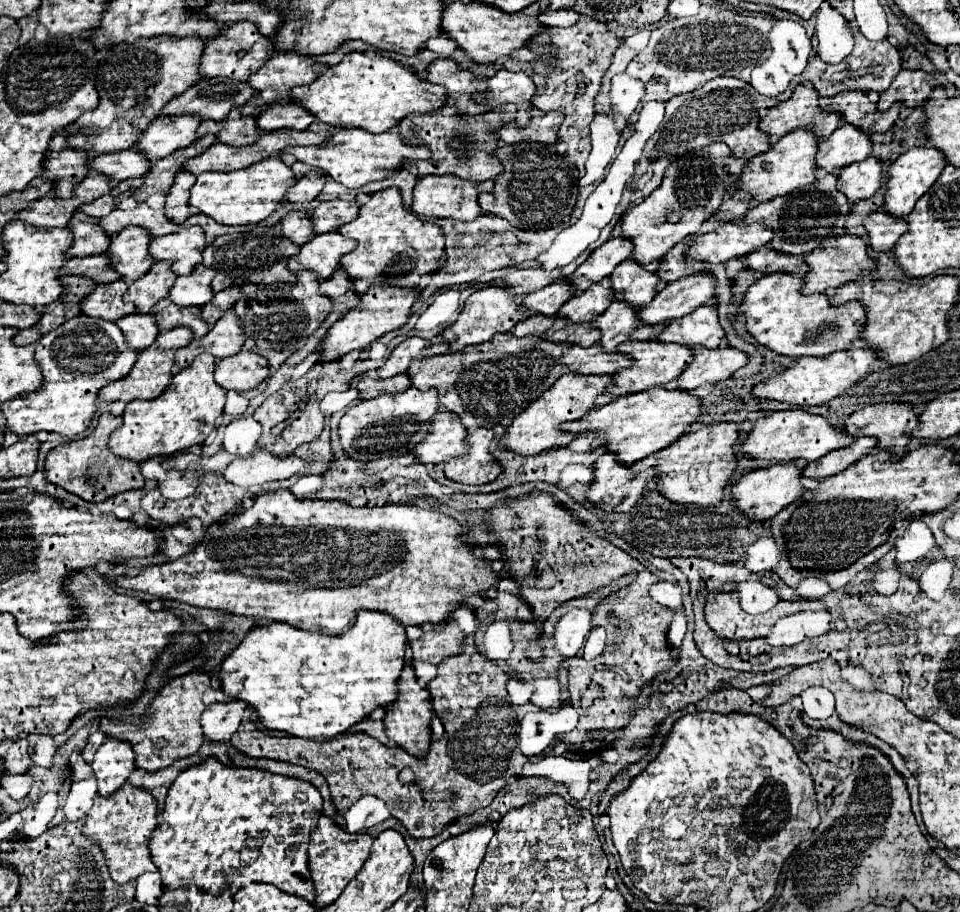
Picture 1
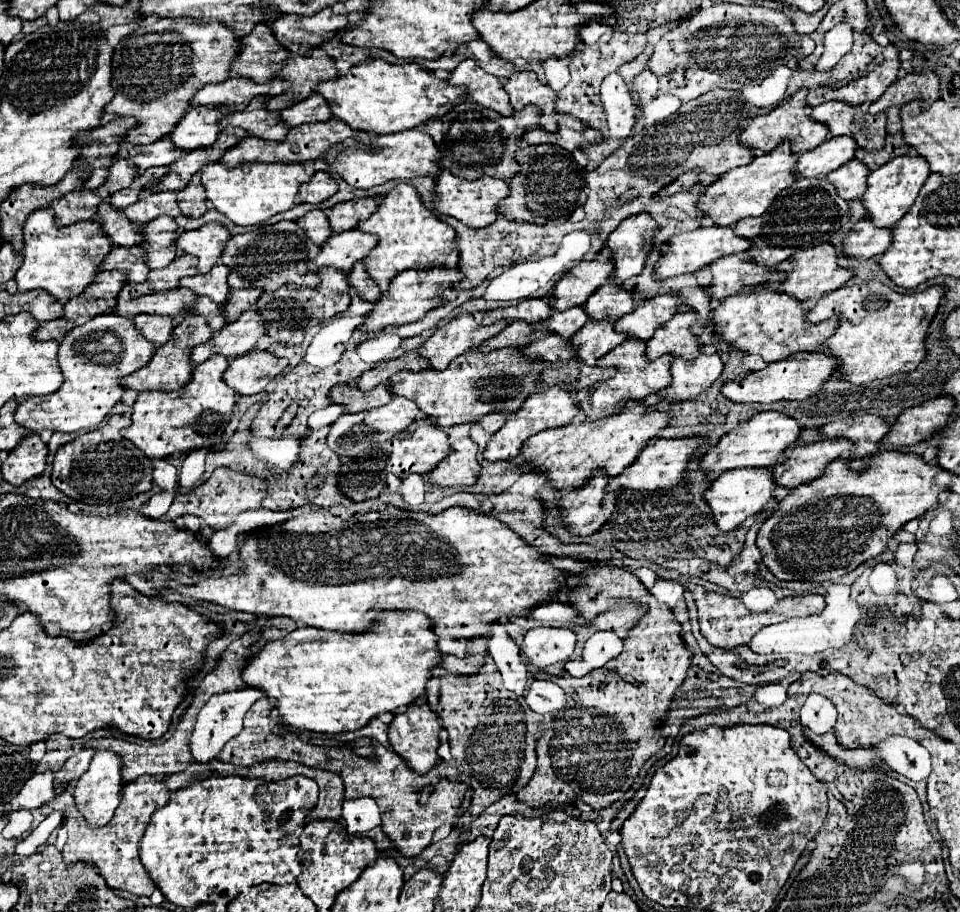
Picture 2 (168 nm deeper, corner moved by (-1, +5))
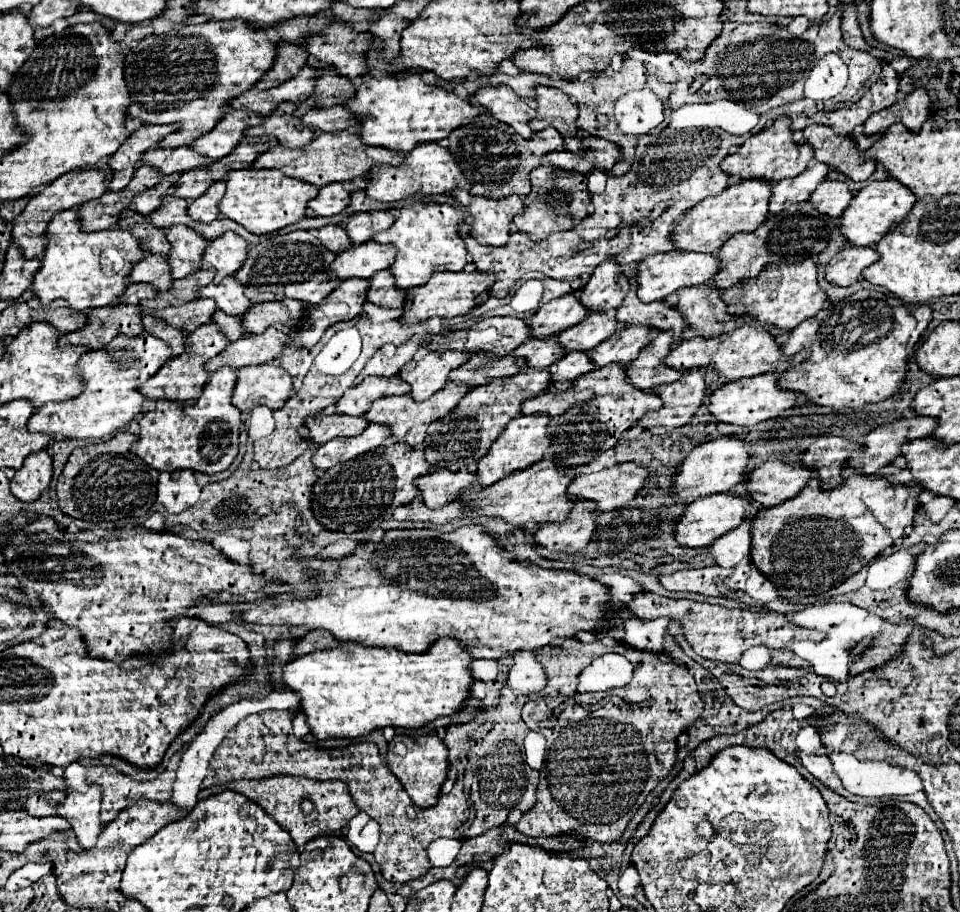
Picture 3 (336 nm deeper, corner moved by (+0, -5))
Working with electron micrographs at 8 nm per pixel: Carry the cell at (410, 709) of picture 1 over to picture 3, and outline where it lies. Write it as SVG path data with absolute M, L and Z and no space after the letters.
M400 733L388 743L386 765L398 777L398 781L402 783L402 787L406 789L406 793L410 795L410 799L418 807L430 807L438 799L440 787L442 787L442 783L446 779L448 749L442 743L442 739L438 739L434 733L428 733L428 735L406 735L406 733Z

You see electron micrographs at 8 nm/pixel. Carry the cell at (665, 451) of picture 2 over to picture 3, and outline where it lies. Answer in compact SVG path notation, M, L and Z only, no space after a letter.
M622 463L598 473L576 475L568 487L568 495L596 501L598 511L612 511L630 503L644 489L648 477L650 471L644 465Z

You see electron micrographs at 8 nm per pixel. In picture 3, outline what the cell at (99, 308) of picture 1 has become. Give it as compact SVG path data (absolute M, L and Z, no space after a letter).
M194 299L194 301L188 301L184 305L178 305L178 307L164 307L164 309L158 309L158 311L148 311L152 317L158 317L162 321L166 321L168 325L180 329L180 331L196 331L200 325L208 323L212 313L216 311L216 305L214 301L210 299Z

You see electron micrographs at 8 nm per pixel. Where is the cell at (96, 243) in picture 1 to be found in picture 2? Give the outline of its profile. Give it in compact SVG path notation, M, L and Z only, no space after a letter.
M105 201L99 207L107 207L107 217L101 221L101 225L103 225L103 231L107 233L107 237L111 237L115 245L131 247L131 245L143 243L141 227L137 227L135 223L129 223L127 215L123 215L121 209L115 209Z

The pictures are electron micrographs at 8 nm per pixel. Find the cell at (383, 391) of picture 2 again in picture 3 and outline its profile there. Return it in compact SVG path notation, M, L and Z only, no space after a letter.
M310 415L306 419L306 427L308 427L308 437L312 443L322 445L334 437L352 437L356 433L362 433L366 427L370 425L370 421L360 415L360 417L350 417L350 415Z

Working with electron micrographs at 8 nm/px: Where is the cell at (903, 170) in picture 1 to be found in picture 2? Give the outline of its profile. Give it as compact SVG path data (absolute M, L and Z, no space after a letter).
M919 155L915 157L895 157L889 163L881 165L867 177L867 191L861 197L863 207L867 209L867 217L877 225L877 227L887 227L891 229L903 215L909 211L909 207L915 203L925 179L929 177L929 167L927 161Z

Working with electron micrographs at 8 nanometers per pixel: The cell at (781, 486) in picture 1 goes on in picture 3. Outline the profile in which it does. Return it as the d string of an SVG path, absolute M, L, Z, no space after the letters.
M714 493L700 497L688 505L684 511L680 523L676 525L676 539L684 547L708 547L712 545L718 537L726 535L728 531L736 529L738 525L744 523L746 519L746 509L752 505L746 497L738 497L732 493Z

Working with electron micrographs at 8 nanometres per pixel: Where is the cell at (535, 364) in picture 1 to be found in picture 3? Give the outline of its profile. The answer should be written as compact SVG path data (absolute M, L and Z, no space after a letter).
M448 381L448 385L444 385L444 389L440 389L438 393L434 393L428 401L414 401L408 395L390 395L390 397L382 397L378 401L372 403L370 411L366 413L370 423L382 423L382 425L390 425L392 433L396 437L396 441L406 441L408 445L416 447L418 443L422 443L428 437L428 425L432 421L438 421L442 417L446 417L448 413L452 413L456 409L456 405L460 403L460 399L470 391L470 387Z

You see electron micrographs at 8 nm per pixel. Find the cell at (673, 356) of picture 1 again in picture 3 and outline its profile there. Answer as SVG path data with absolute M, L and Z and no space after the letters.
M606 365L598 367L574 381L574 389L592 389L596 393L594 399L582 403L582 417L590 421L590 445L594 445L594 453L606 451L614 447L620 439L620 433L630 429L644 413L658 411L662 399L654 391L636 389L626 375L624 365Z

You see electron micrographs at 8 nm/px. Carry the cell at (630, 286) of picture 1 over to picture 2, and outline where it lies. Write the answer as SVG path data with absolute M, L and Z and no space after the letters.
M611 279L595 291L583 305L585 313L593 321L603 321L603 319L613 319L617 321L619 317L627 315L629 311L635 309L639 301L635 299L633 291L625 291L623 287L615 287Z

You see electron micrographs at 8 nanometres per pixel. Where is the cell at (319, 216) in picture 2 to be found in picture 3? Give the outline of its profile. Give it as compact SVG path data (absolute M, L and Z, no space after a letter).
M324 225L318 229L318 239L320 243L330 249L332 253L340 253L340 251L346 251L352 243L350 239L346 237L344 229L338 227L338 225Z

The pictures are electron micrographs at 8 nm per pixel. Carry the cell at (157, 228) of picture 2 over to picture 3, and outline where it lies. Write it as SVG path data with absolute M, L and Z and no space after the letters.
M186 225L168 227L164 229L164 235L170 243L170 251L168 251L170 275L174 279L180 279L198 271L202 261L202 249L208 245L208 241Z

